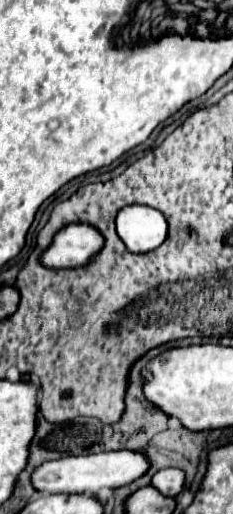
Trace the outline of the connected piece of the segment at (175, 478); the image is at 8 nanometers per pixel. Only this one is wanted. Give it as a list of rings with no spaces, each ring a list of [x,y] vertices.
[[[161,469],[153,477],[153,487],[169,497],[177,497],[185,489],[185,471],[181,469]]]

